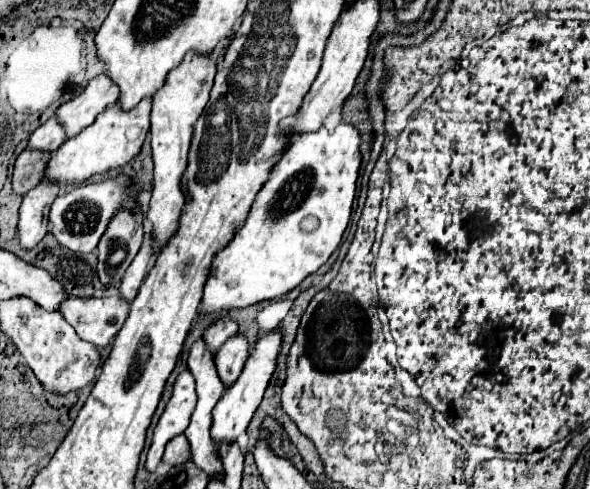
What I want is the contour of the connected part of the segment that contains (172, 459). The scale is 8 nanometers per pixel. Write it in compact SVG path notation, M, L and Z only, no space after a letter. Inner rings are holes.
M179 434L177 438L173 438L173 442L169 442L169 446L165 448L165 456L163 462L167 464L181 464L189 460L189 442L183 434Z

